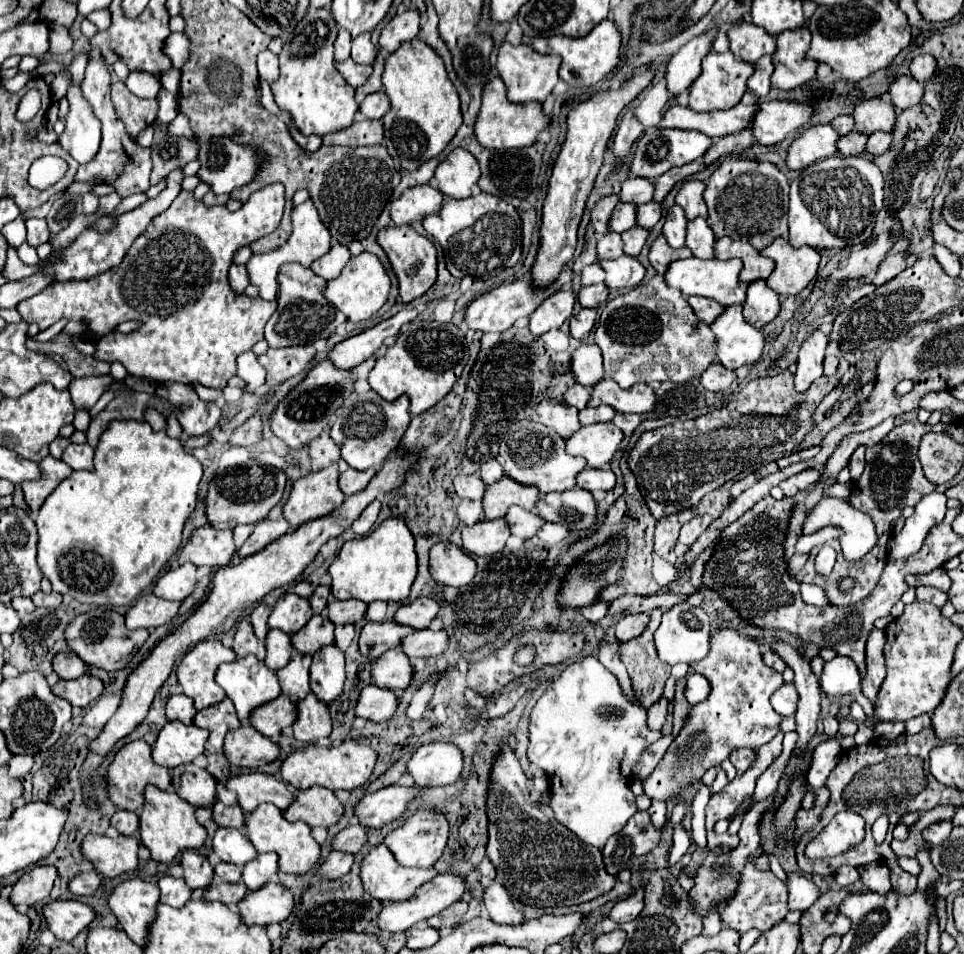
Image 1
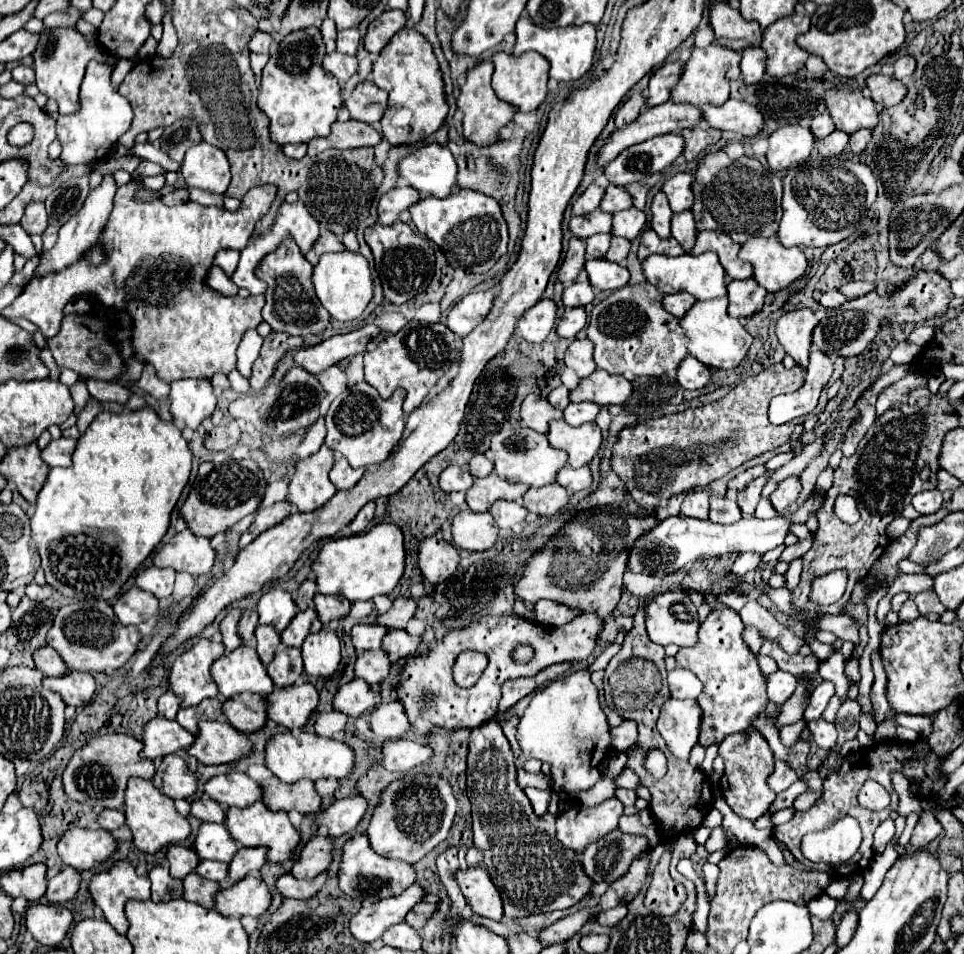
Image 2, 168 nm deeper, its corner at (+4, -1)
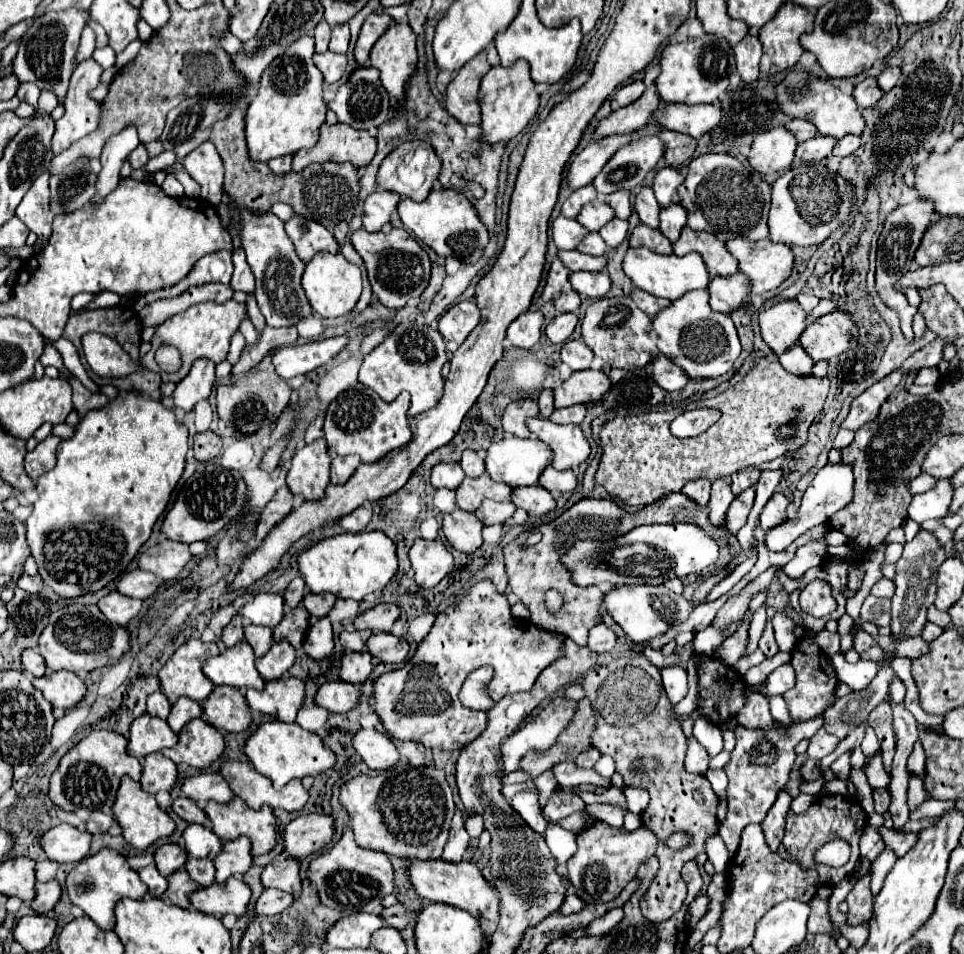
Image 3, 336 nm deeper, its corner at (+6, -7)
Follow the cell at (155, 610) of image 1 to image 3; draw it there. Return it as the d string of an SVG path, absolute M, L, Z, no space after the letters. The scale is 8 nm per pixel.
M110 592L98 602L98 608L104 612L104 616L118 624L126 626L132 618L136 618L142 610L142 600L134 600L130 596L122 596L120 592Z

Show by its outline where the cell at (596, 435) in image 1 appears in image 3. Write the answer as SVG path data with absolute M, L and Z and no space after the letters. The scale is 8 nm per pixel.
M528 418L530 432L544 440L554 450L552 466L556 470L570 470L580 466L590 456L590 442L580 426L560 426L548 418Z

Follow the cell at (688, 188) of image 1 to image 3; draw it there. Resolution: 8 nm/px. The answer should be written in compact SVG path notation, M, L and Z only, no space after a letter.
M662 168L658 170L656 178L654 178L654 194L656 194L656 200L660 202L662 208L670 206L670 204L678 204L678 194L676 194L676 188L682 184L682 174L676 170L676 168Z

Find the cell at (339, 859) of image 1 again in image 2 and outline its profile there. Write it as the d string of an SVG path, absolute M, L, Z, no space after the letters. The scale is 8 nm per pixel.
M322 872L320 876L316 876L314 880L308 882L300 882L296 878L292 878L290 874L284 874L276 880L276 890L284 896L284 898L294 898L294 900L308 900L312 898L322 884L326 882L326 872Z

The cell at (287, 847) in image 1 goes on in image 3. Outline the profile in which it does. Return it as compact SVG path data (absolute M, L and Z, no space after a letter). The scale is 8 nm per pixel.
M236 798L230 804L208 802L204 810L210 816L214 834L222 842L248 836L252 840L254 856L272 852L278 842L278 822L270 806L254 810L244 800Z

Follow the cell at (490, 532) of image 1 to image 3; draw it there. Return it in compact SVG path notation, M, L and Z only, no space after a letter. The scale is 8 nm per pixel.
M456 508L454 512L444 516L444 526L442 526L450 546L458 552L464 554L472 554L482 546L482 522L470 514L470 512L462 512L460 508Z

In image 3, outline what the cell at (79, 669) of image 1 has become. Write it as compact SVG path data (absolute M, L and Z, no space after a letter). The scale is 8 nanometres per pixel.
M24 650L22 652L22 666L28 674L32 674L36 678L46 674L46 662L42 660L42 656L36 650Z

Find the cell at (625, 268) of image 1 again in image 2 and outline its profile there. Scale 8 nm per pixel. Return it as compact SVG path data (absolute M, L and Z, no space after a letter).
M588 260L586 262L586 272L592 288L596 290L618 290L628 284L630 272L614 262L604 262L604 260Z

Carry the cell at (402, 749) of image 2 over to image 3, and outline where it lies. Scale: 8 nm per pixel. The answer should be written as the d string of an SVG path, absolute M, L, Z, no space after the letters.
M358 730L354 734L354 748L362 760L376 772L396 766L400 752L392 738L380 734L378 730Z

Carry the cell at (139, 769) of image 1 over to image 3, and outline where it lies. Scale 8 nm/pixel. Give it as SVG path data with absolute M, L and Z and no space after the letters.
M94 730L60 760L60 766L50 778L50 798L68 812L88 808L112 814L112 804L124 774L130 774L132 780L140 780L142 776L140 760L126 752L126 738L110 730Z

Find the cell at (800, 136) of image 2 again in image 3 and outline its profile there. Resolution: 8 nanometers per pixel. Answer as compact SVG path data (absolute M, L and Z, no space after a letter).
M772 128L754 138L750 150L750 166L762 176L770 172L784 172L794 160L798 148L796 136L786 128Z

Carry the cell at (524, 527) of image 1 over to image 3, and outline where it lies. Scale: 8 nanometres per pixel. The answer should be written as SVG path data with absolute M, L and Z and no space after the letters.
M484 500L482 506L476 510L476 516L484 526L490 526L490 524L504 524L508 518L512 518L514 512L516 512L516 506L512 502Z

